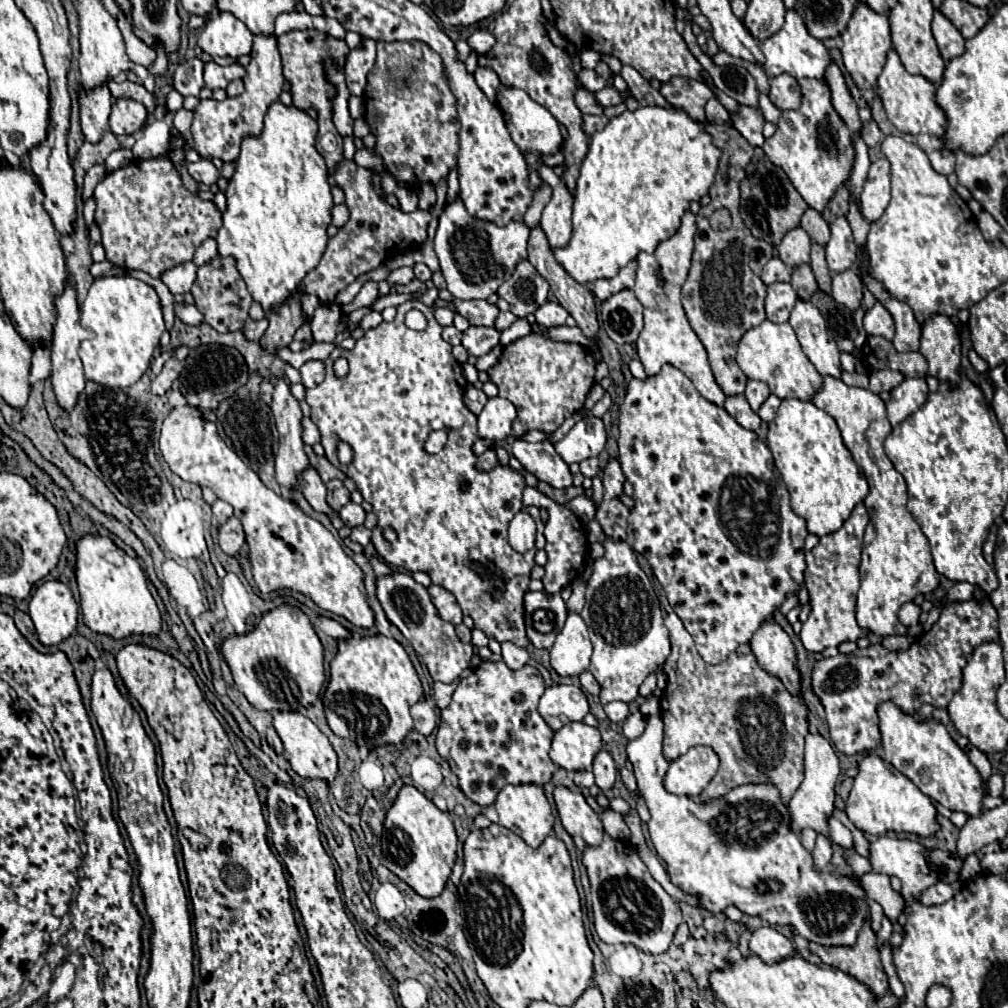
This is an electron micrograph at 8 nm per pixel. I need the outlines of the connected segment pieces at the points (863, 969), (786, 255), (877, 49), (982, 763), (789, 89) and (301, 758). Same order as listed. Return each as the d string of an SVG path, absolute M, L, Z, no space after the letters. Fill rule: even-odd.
M867 917L863 921L863 927L857 935L855 945L827 947L827 945L811 943L809 949L811 953L819 955L825 965L845 971L847 975L865 983L875 993L875 997L881 997L889 989L889 985L887 985L887 975L879 959L879 949L877 945L873 945L873 937L875 933L871 929L871 917Z
M803 227L787 231L781 243L777 245L777 253L789 269L801 263L809 263L809 251L811 251L811 237Z
M857 3L855 11L847 23L847 29L841 33L843 39L843 63L853 81L859 89L871 89L877 83L877 77L885 65L887 51L891 49L891 33L889 33L889 21L885 13L877 13L865 3Z
M959 737L957 739L957 743L959 743L959 747L967 753L967 757L969 757L969 761L979 769L979 773L981 773L981 779L983 779L983 783L987 785L987 779L991 777L991 763L989 763L989 759L987 759L987 755L983 753L983 751L979 751L977 747L973 747L965 737Z
M783 73L781 77L773 77L769 87L769 99L781 111L797 109L797 105L801 105L801 91L797 89L797 79L789 77L787 73Z
M273 711L273 725L275 731L279 733L283 745L285 745L285 759L291 763L293 771L303 777L303 779L323 779L327 783L335 781L337 777L337 753L331 747L329 739L317 729L317 725L303 717L297 711L289 711L289 713L281 713L281 711Z

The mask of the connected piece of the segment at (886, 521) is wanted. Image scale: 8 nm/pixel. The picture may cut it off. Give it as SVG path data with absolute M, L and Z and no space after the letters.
M823 377L823 387L815 393L813 403L829 413L841 429L843 443L851 451L855 463L863 469L869 483L865 507L869 509L869 525L863 539L861 555L861 589L857 595L857 623L881 637L907 635L907 627L897 619L897 609L913 601L917 593L933 591L939 585L927 537L907 509L907 485L883 451L883 441L891 433L885 417L885 403L869 389L849 387L837 377Z

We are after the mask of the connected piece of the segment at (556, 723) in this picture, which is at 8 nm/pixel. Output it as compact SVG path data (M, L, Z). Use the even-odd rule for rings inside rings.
M553 685L547 687L541 701L539 713L553 731L573 721L583 721L589 713L589 703L581 687L577 685Z

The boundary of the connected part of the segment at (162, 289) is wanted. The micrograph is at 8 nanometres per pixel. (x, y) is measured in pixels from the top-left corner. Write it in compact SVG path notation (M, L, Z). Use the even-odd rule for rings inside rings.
M129 271L129 275L139 277L141 281L145 281L145 283L149 283L149 285L155 287L155 291L157 291L157 295L159 295L159 301L161 301L161 309L163 309L163 317L165 317L165 327L167 327L167 331L171 331L171 329L173 329L173 319L175 319L175 315L173 315L173 295L169 293L169 289L161 283L161 279L153 279L153 277L149 277L147 273Z

